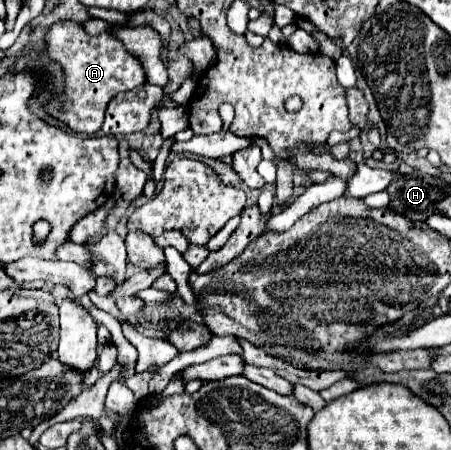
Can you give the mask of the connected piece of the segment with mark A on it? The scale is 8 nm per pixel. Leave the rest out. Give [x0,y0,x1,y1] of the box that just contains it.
[43,20,145,134]

